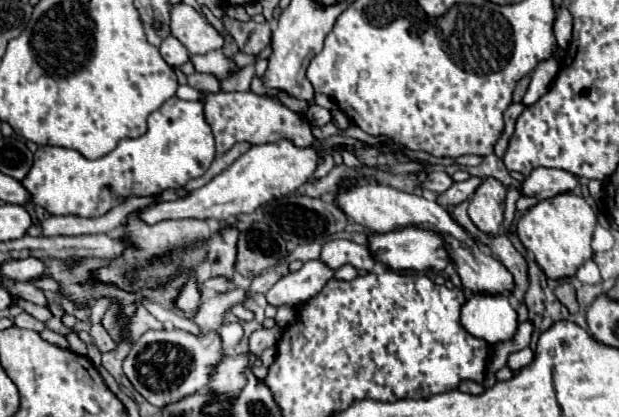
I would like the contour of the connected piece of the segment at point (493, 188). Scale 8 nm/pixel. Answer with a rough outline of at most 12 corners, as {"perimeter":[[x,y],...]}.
{"perimeter":[[485,178],[471,198],[469,218],[495,236],[505,210],[505,186]]}

